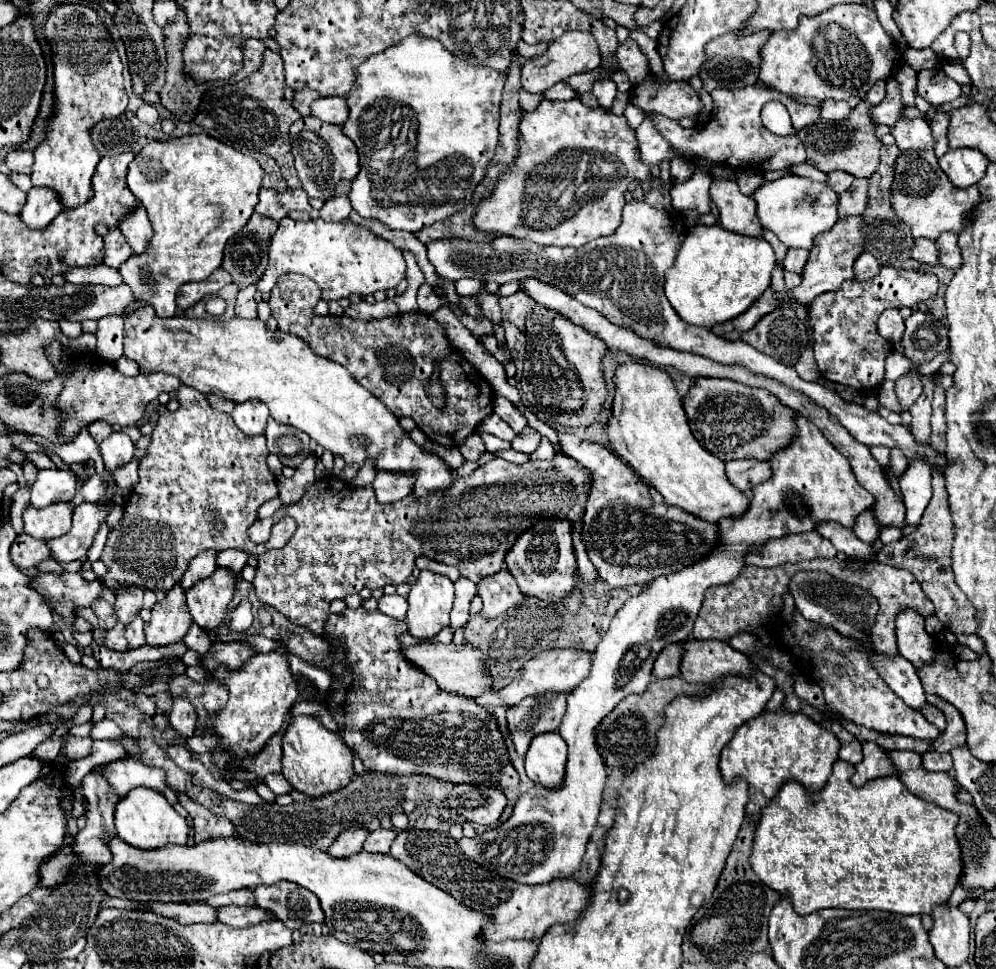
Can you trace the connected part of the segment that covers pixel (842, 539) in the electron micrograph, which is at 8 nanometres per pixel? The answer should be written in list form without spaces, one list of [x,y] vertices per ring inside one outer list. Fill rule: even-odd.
[[[821,524],[819,526],[819,534],[829,538],[833,542],[833,546],[841,552],[845,552],[849,558],[855,558],[855,560],[871,560],[871,546],[861,542],[855,534],[851,534],[851,530],[839,526],[839,524]]]

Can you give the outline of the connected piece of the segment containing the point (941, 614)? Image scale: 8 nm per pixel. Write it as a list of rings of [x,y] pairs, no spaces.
[[[941,468],[933,470],[933,498],[921,518],[921,524],[915,532],[903,534],[897,542],[885,544],[879,554],[877,562],[889,564],[893,568],[909,570],[915,580],[919,580],[923,592],[935,606],[935,616],[943,624],[945,630],[955,634],[975,634],[979,628],[979,618],[975,618],[975,606],[959,592],[955,584],[955,572],[951,568],[951,540],[953,540],[953,520],[949,514],[949,498],[945,492],[945,474]]]

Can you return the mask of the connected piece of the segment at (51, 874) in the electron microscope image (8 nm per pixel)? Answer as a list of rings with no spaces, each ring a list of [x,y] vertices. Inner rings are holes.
[[[67,834],[63,844],[59,846],[59,852],[51,854],[39,870],[39,888],[55,888],[55,884],[63,884],[67,880],[67,868],[75,864],[75,852],[71,852],[73,836]]]

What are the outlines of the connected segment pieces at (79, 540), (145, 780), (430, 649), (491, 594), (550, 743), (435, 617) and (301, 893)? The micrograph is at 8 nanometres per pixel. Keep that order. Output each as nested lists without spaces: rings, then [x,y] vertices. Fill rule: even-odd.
[[[83,502],[73,512],[73,528],[69,534],[59,538],[47,540],[51,548],[51,556],[57,562],[73,562],[85,560],[95,534],[99,532],[101,524],[107,522],[107,516],[113,508],[113,502],[97,504],[97,502]]]
[[[135,758],[109,762],[107,772],[103,772],[103,776],[107,776],[107,784],[111,784],[111,788],[115,788],[121,798],[137,786],[147,786],[157,792],[163,792],[163,788],[167,786],[163,770],[145,766]]]
[[[453,642],[451,644],[419,644],[419,646],[403,648],[403,654],[407,660],[411,660],[423,672],[435,678],[437,686],[445,692],[477,698],[489,692],[491,684],[495,684],[495,678],[491,676],[491,670],[487,666],[487,660],[483,658],[483,652],[471,644],[453,644]]]
[[[501,570],[489,578],[483,578],[479,582],[479,596],[483,598],[483,610],[481,614],[485,618],[501,616],[509,606],[523,600],[523,592],[515,584],[515,578],[511,572]]]
[[[559,732],[535,736],[525,754],[525,772],[535,784],[559,788],[565,772],[565,760],[567,744]]]
[[[421,570],[407,600],[407,632],[417,638],[435,636],[449,624],[449,612],[453,608],[453,582],[443,574]]]
[[[281,880],[273,886],[253,888],[257,906],[271,910],[277,920],[285,922],[291,930],[303,930],[313,922],[323,924],[323,910],[319,898],[303,886]]]

